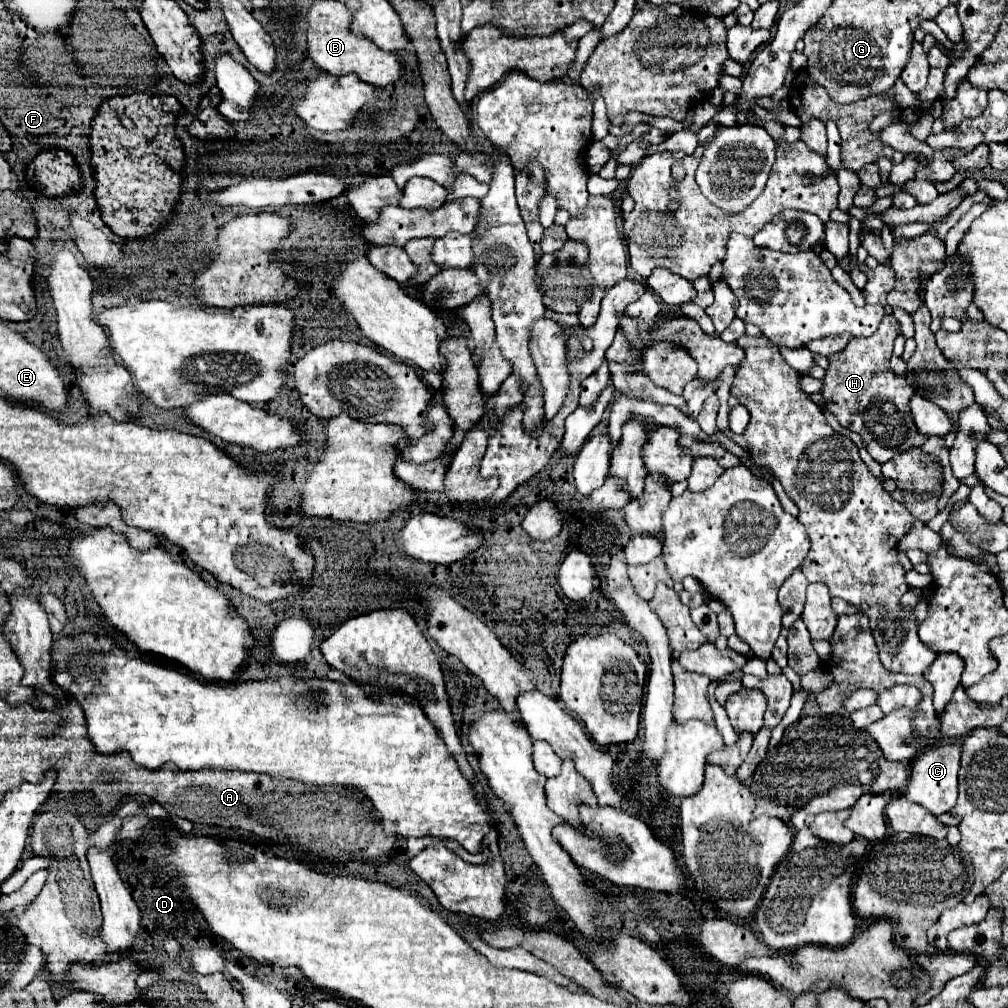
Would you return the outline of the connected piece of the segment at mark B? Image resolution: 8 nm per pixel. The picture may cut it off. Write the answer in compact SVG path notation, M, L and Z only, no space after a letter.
M316 1L308 11L308 53L312 61L330 75L358 75L360 81L374 87L396 83L404 75L402 59L394 51L382 51L370 39L350 31L352 11L340 1Z

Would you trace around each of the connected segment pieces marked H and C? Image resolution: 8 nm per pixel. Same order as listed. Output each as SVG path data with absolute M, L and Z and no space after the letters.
M884 315L880 327L870 337L852 337L850 345L828 357L828 369L822 379L822 397L826 399L826 409L836 417L836 421L858 433L862 445L878 461L886 463L900 451L920 447L926 443L926 437L918 433L912 415L910 415L910 391L906 377L898 377L890 369L890 357L894 339L900 335L900 323L894 315Z
M940 743L926 747L914 761L910 783L906 787L906 799L930 809L934 815L942 815L956 805L958 797L958 767L960 767L960 743Z

